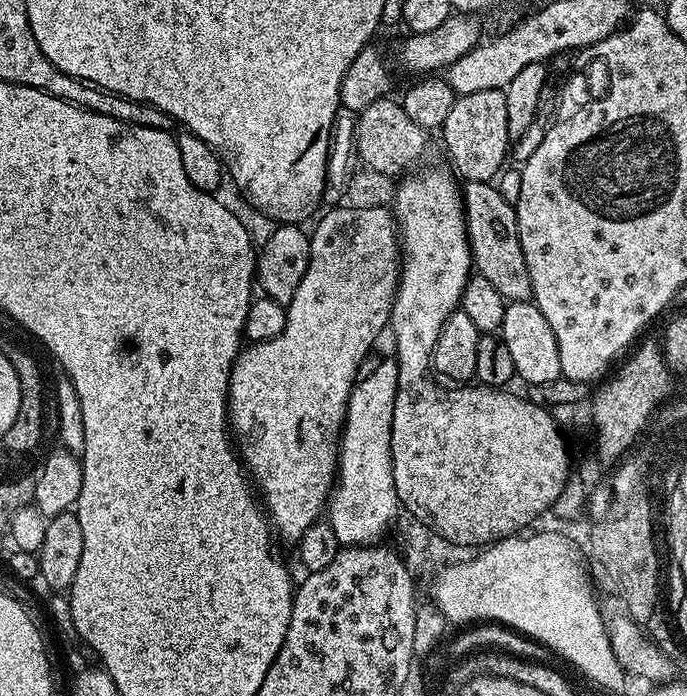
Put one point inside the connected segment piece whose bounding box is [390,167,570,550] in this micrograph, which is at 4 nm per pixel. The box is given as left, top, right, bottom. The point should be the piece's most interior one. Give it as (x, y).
(476, 464)

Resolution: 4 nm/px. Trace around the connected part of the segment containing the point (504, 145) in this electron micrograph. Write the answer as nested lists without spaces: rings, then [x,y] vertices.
[[[504,89],[478,90],[478,94],[457,96],[453,108],[450,109],[450,115],[446,117],[442,135],[444,148],[452,159],[451,167],[461,181],[495,181],[504,159],[508,160],[510,156]]]

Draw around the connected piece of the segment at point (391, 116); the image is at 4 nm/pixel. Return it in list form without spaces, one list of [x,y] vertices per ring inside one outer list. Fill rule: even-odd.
[[[392,99],[370,102],[370,106],[357,115],[355,155],[365,169],[377,171],[386,178],[400,178],[421,163],[419,160],[428,148],[429,133],[409,118],[399,99]]]

